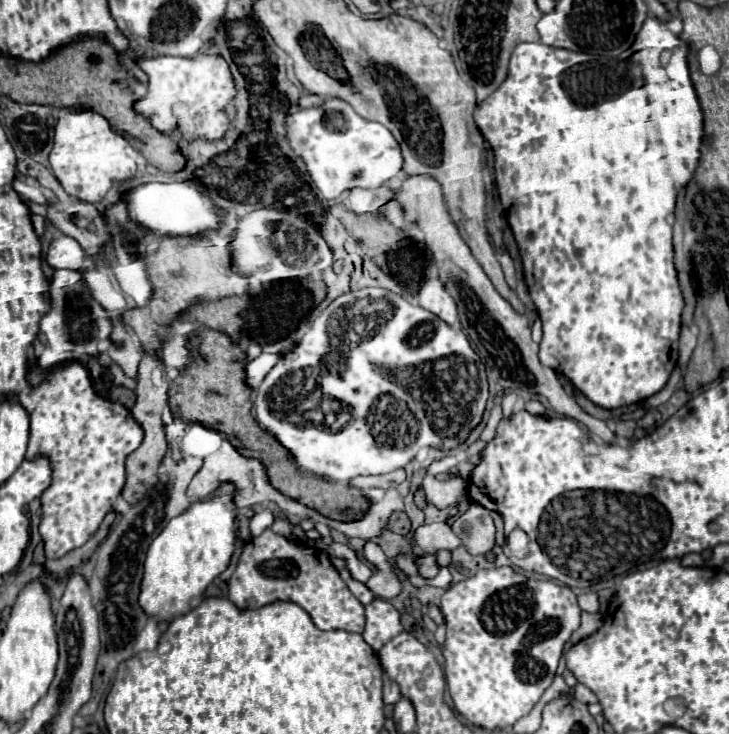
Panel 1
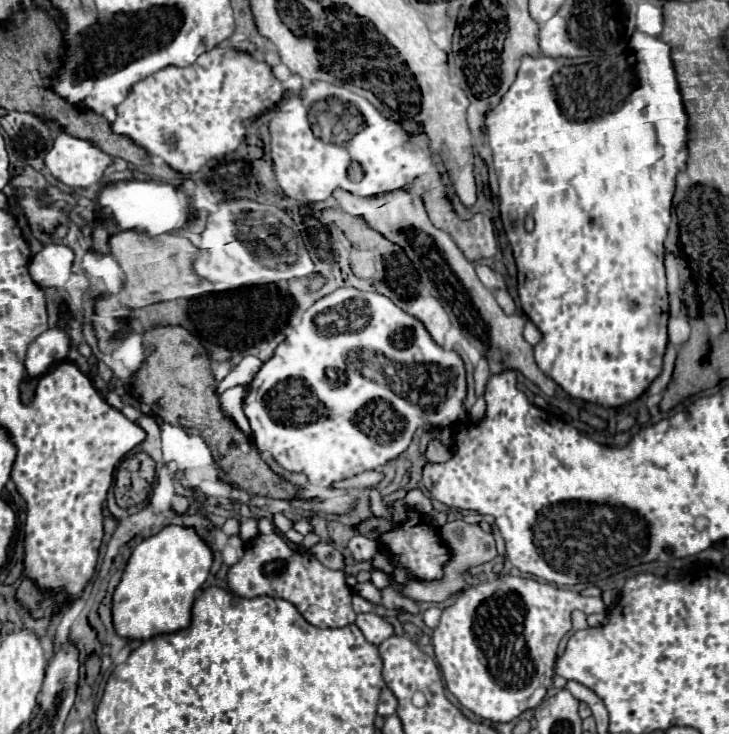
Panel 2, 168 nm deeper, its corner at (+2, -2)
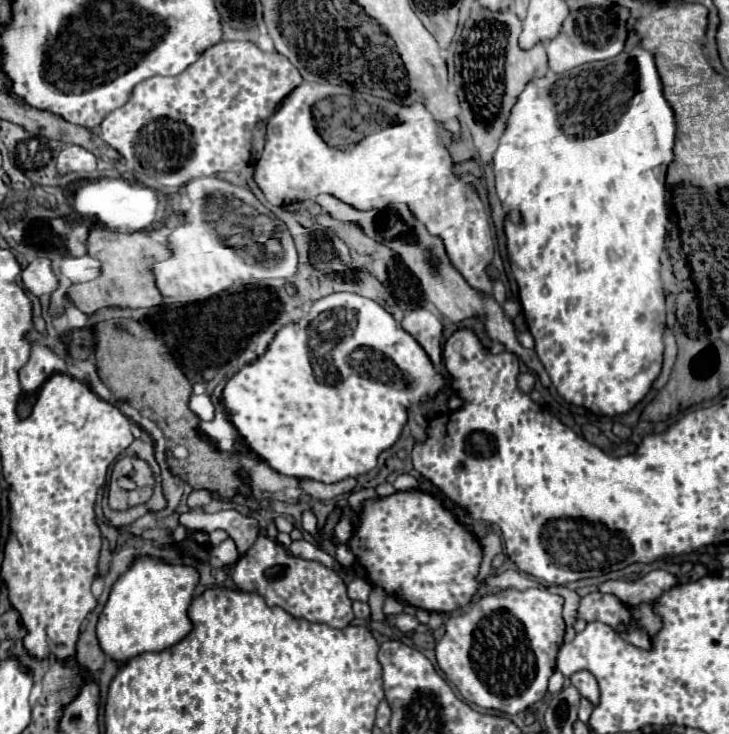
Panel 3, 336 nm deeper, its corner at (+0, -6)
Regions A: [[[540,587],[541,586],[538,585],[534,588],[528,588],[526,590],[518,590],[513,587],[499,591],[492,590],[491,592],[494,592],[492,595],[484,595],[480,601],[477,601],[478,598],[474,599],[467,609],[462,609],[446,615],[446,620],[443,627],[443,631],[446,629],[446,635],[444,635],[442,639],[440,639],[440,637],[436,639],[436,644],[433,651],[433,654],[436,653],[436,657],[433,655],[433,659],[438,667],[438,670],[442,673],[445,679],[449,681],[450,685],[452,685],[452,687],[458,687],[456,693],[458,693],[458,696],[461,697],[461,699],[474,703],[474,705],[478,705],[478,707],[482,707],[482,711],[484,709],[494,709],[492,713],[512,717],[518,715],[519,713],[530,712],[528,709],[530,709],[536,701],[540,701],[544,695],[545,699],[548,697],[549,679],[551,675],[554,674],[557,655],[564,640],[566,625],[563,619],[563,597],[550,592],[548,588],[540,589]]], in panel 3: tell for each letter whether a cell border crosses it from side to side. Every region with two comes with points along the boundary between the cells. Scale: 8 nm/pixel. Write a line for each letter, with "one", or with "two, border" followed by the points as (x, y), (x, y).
A: one

